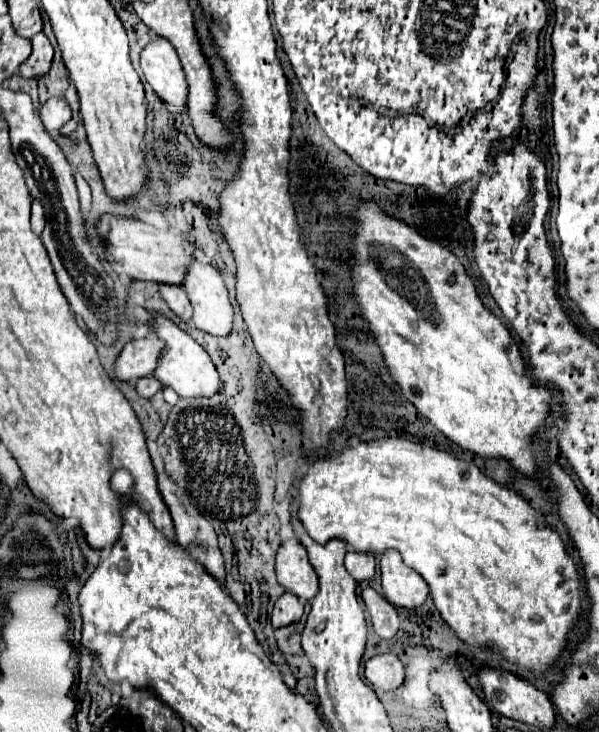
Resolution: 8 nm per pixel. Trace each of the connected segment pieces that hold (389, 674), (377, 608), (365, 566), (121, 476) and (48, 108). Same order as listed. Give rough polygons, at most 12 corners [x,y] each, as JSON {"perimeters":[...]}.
{"perimeters":[[[396,654],[366,662],[366,680],[384,692],[404,682],[404,664]],[[374,588],[362,590],[374,632],[392,638],[398,612]],[[360,552],[346,554],[346,570],[354,580],[376,574],[376,558]],[[128,470],[112,474],[112,490],[128,494],[134,480]],[[64,98],[42,106],[42,122],[48,132],[58,132],[72,110]]]}

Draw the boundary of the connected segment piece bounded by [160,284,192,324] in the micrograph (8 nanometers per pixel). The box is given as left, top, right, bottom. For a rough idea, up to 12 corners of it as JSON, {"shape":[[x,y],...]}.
{"shape":[[160,284],[160,294],[172,312],[192,324],[192,308],[178,286]]}

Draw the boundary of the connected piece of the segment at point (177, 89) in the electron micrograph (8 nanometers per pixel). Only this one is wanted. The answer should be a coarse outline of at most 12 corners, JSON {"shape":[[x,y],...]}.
{"shape":[[152,36],[140,54],[146,82],[172,112],[186,110],[174,46]]}

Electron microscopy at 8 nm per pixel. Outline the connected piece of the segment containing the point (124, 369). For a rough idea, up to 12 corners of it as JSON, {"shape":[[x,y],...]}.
{"shape":[[154,334],[130,340],[114,362],[118,380],[156,370],[164,342]]}

